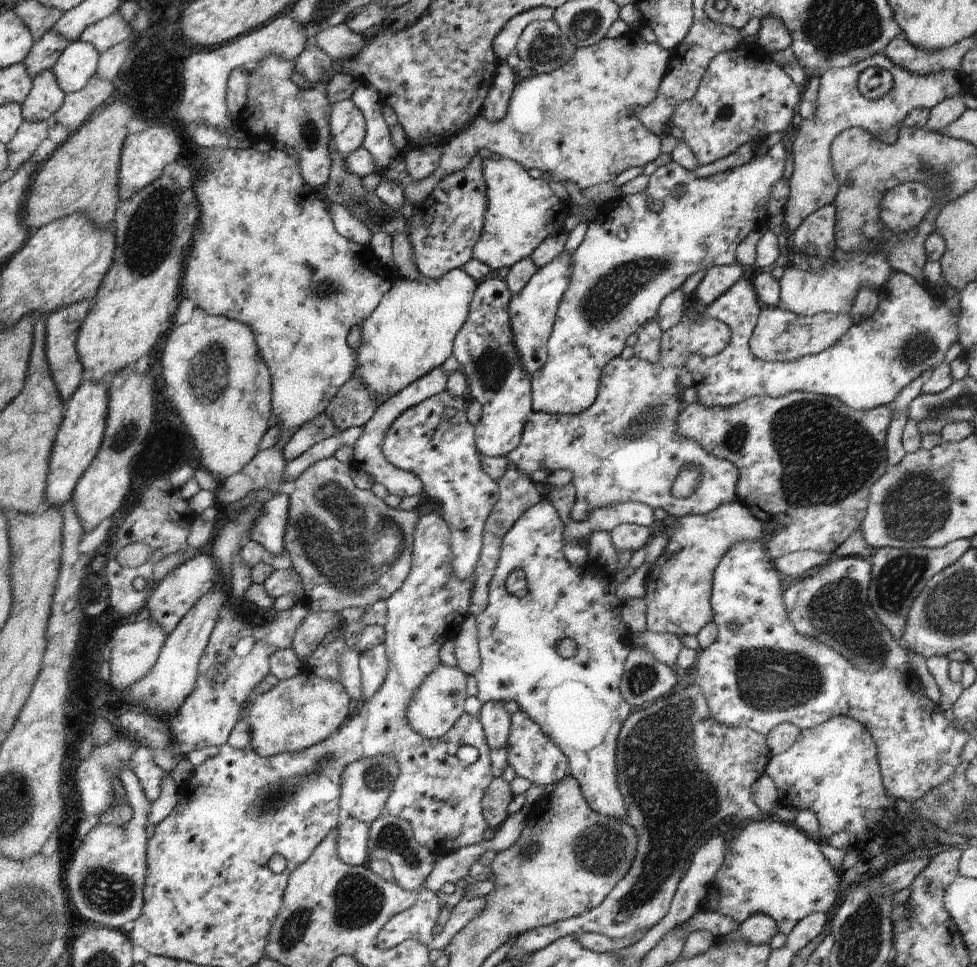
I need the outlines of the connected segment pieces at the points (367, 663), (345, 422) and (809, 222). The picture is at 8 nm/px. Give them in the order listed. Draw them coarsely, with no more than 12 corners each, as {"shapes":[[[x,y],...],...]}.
{"shapes":[[[385,643],[359,653],[362,696],[368,700],[386,680]],[[350,378],[325,414],[335,431],[366,424],[382,403]],[[824,206],[792,233],[799,252],[832,258],[836,209]]]}

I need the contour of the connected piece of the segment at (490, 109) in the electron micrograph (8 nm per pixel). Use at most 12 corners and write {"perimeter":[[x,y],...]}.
{"perimeter":[[500,62],[482,105],[486,120],[506,116],[516,69]]}

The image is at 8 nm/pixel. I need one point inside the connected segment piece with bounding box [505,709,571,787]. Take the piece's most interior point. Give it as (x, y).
(530, 752)

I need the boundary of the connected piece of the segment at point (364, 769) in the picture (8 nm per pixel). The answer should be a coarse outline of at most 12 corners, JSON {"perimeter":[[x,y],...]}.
{"perimeter":[[392,756],[346,765],[339,807],[369,825],[385,804],[400,766]]}

